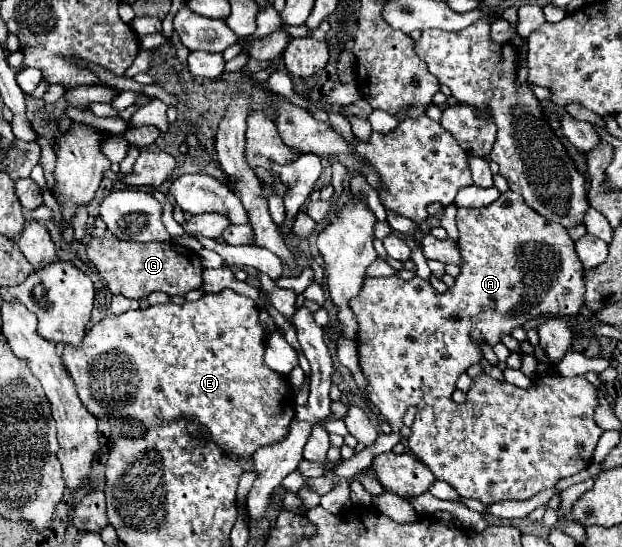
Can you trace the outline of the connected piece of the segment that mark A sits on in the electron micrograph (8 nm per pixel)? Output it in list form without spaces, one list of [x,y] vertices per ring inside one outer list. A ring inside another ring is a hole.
[[[503,193],[497,201],[481,209],[461,207],[457,211],[459,239],[463,265],[461,273],[455,277],[455,285],[445,293],[435,293],[435,289],[419,277],[403,281],[399,277],[377,277],[367,279],[359,297],[351,301],[355,317],[359,321],[361,351],[359,365],[369,379],[369,399],[387,417],[393,433],[387,437],[377,437],[371,447],[355,453],[349,461],[343,461],[333,469],[337,477],[355,477],[359,471],[367,469],[379,453],[391,451],[399,443],[399,427],[403,425],[403,415],[409,405],[419,405],[425,395],[451,397],[455,381],[471,365],[483,359],[481,343],[495,347],[501,335],[511,335],[515,327],[523,327],[537,317],[575,317],[583,305],[583,271],[579,257],[575,253],[575,243],[569,239],[567,229],[559,223],[551,223],[531,207],[525,205],[519,193]]]

